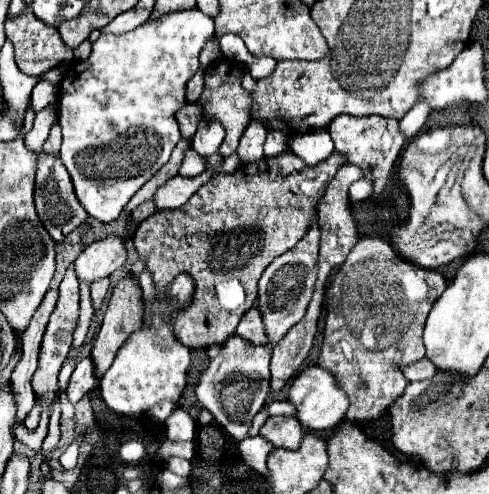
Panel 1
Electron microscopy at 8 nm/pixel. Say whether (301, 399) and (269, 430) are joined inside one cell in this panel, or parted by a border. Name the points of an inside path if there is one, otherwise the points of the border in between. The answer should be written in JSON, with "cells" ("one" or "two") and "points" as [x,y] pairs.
{"cells":"two","points":[[296,417],[297,420],[299,420],[299,422],[301,423],[301,426],[305,430]]}

